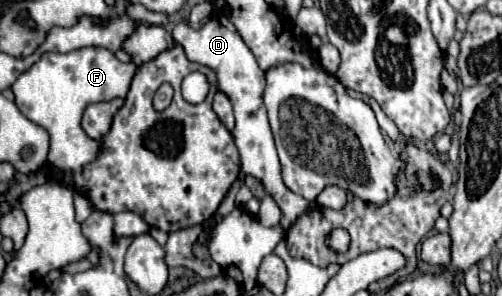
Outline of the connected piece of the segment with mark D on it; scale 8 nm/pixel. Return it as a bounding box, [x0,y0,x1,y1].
[172,16,314,230]

